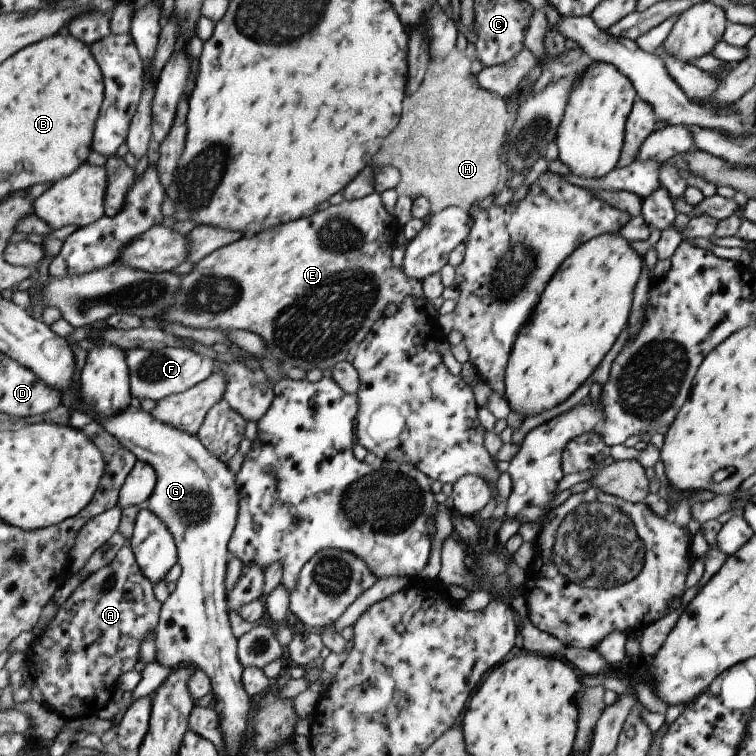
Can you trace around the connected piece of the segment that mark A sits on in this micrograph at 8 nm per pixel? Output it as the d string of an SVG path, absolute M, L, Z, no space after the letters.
M124 546L108 565L86 576L58 606L53 620L34 638L25 652L32 684L41 692L41 702L45 706L66 721L98 716L98 712L110 701L118 676L134 668L138 661L139 645L158 623L160 602L154 597L152 587L140 573L130 547Z

